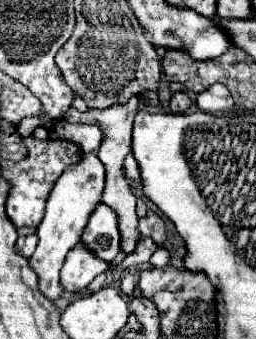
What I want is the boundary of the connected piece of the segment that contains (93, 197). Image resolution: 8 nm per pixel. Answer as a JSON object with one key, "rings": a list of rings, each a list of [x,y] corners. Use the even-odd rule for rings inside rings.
{"rings":[[[83,154],[83,160],[75,164],[73,168],[67,168],[63,176],[57,180],[55,188],[51,190],[47,198],[47,210],[45,218],[39,224],[36,235],[39,236],[39,244],[35,248],[35,254],[29,258],[31,268],[39,276],[39,288],[49,300],[57,300],[63,294],[63,286],[59,280],[59,272],[63,268],[67,252],[77,244],[79,236],[83,234],[83,228],[89,220],[89,214],[95,210],[95,206],[101,202],[105,186],[105,166],[95,154]]]}

